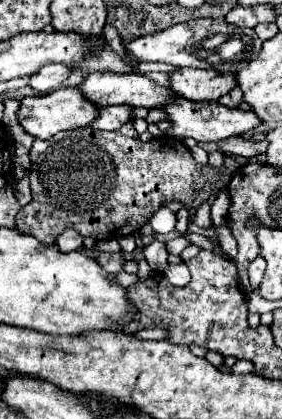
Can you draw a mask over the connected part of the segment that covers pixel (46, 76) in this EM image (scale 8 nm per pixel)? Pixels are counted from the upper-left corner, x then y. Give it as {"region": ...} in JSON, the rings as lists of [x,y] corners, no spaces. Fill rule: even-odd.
{"region":[[[49,63],[45,67],[41,67],[35,75],[31,75],[29,87],[33,87],[39,93],[51,93],[55,89],[61,87],[61,83],[71,75],[71,69],[67,69],[65,65],[59,63]]]}

